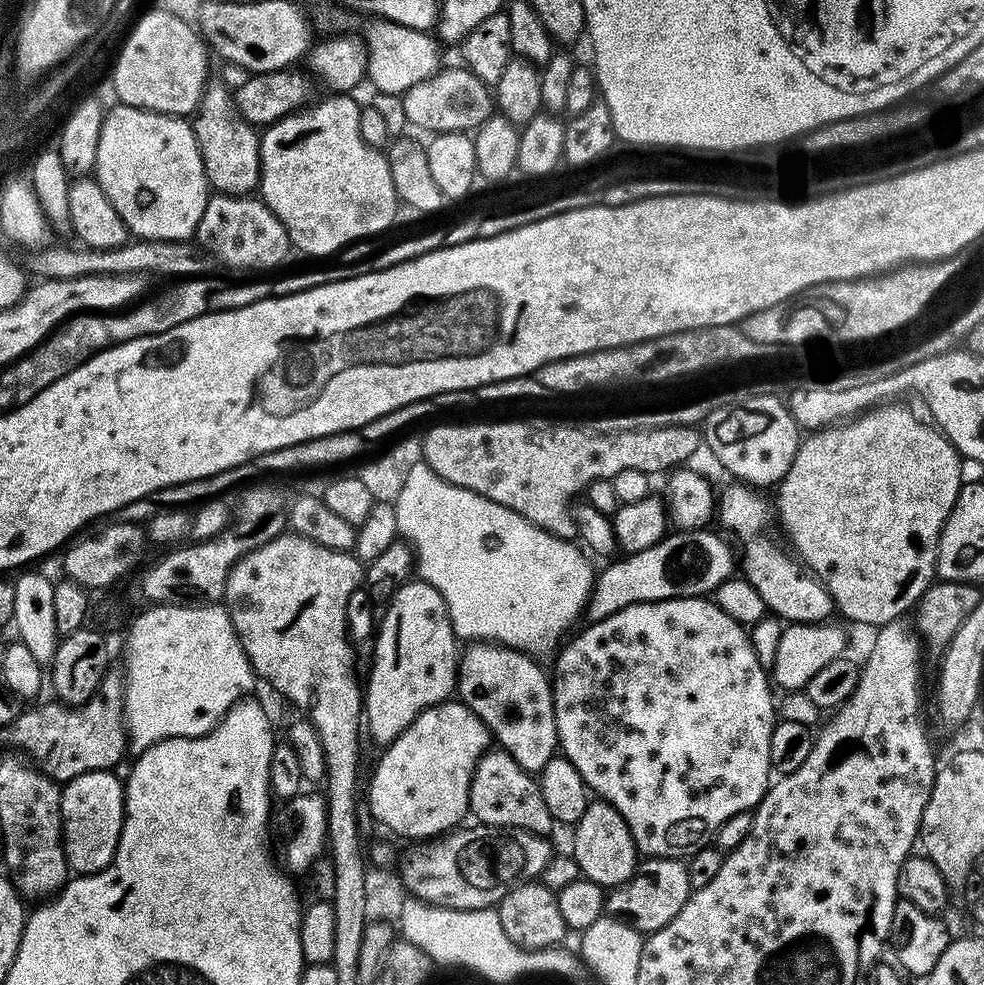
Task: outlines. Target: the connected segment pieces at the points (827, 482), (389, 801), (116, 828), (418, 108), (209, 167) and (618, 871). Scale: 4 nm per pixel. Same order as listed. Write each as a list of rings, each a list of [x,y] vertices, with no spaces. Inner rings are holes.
[[[881,402],[859,416],[847,422],[837,422],[829,427],[813,431],[805,435],[800,442],[800,449],[786,474],[786,478],[778,485],[780,492],[774,496],[774,512],[780,515],[780,524],[788,535],[791,551],[798,557],[801,565],[811,572],[824,589],[832,596],[832,603],[848,620],[856,624],[873,624],[879,626],[892,620],[899,620],[905,614],[911,613],[920,603],[924,591],[934,582],[936,576],[936,551],[940,545],[940,531],[944,528],[946,518],[952,512],[954,502],[962,487],[960,480],[960,464],[962,457],[950,443],[948,437],[931,423],[923,424],[904,402]]]
[[[449,698],[443,704],[435,704],[422,710],[422,714],[418,714],[418,718],[410,722],[407,730],[381,751],[384,753],[381,754],[380,761],[372,772],[372,781],[368,784],[368,808],[372,811],[373,818],[384,828],[389,828],[400,836],[409,836],[412,842],[439,838],[455,829],[463,821],[460,819],[469,815],[468,799],[472,775],[489,748],[488,727],[464,703]]]
[[[102,769],[78,774],[71,777],[60,790],[60,818],[64,822],[64,853],[68,859],[68,867],[73,873],[81,876],[92,876],[103,872],[114,858],[118,850],[118,838],[124,825],[124,781],[119,780],[112,770]]]
[[[441,67],[430,78],[410,86],[402,94],[405,104],[405,118],[413,128],[421,128],[427,134],[437,132],[475,133],[494,115],[494,92],[489,85],[478,78],[469,68]]]
[[[209,83],[191,121],[209,189],[225,196],[246,196],[260,186],[261,133],[244,119],[236,107],[236,97],[224,84]]]
[[[593,799],[586,806],[586,814],[571,829],[570,855],[581,873],[595,884],[615,886],[624,884],[636,872],[638,853],[636,843],[618,810],[606,800]]]

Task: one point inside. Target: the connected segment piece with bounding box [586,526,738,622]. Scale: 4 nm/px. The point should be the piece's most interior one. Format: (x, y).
(694, 563)

